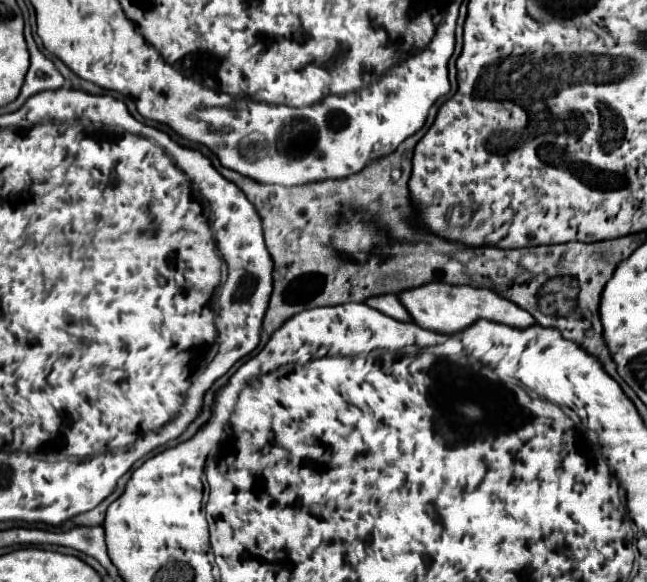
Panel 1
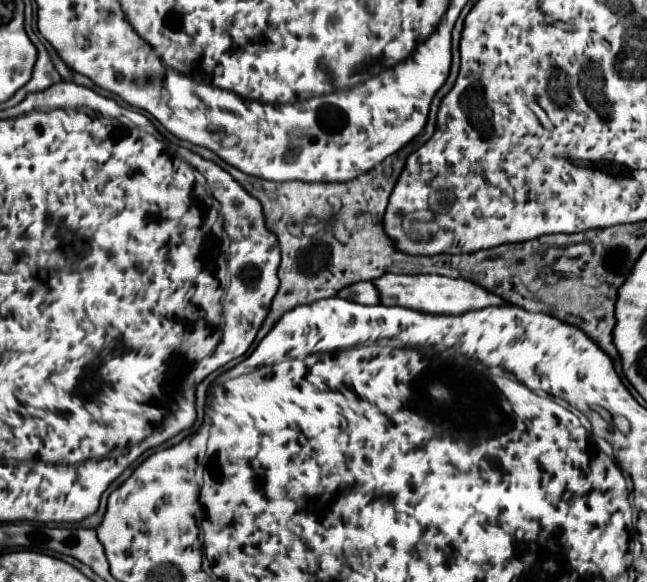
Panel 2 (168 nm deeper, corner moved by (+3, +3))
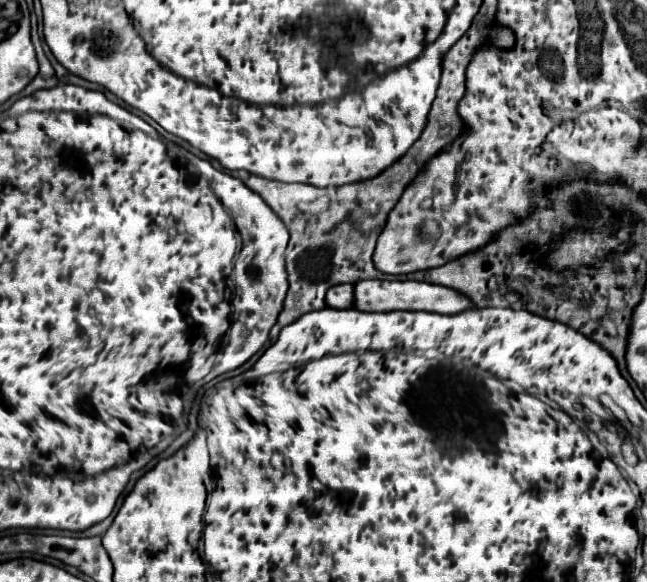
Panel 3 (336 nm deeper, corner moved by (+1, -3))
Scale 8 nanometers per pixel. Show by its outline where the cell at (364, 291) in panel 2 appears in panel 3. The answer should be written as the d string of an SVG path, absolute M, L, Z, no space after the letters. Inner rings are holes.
M339 284L333 286L325 296L327 306L331 308L353 308L355 304L355 286L353 284Z

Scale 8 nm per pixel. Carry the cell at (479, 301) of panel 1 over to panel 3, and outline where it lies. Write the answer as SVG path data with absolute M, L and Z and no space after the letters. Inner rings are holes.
M361 280L355 284L355 308L365 312L391 312L391 310L425 310L425 312L437 312L437 314L457 314L465 312L469 308L475 308L475 304L469 304L465 296L459 292L453 292L451 288L427 284L427 282L391 282L391 280Z

